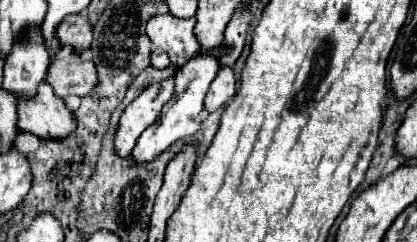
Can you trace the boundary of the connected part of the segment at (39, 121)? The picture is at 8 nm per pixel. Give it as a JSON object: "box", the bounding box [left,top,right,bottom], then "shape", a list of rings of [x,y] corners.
{"box":[18,83,76,139],"shape":[[[42,83],[34,103],[18,103],[18,127],[40,139],[64,139],[76,131],[76,115],[54,95],[50,83]]]}

